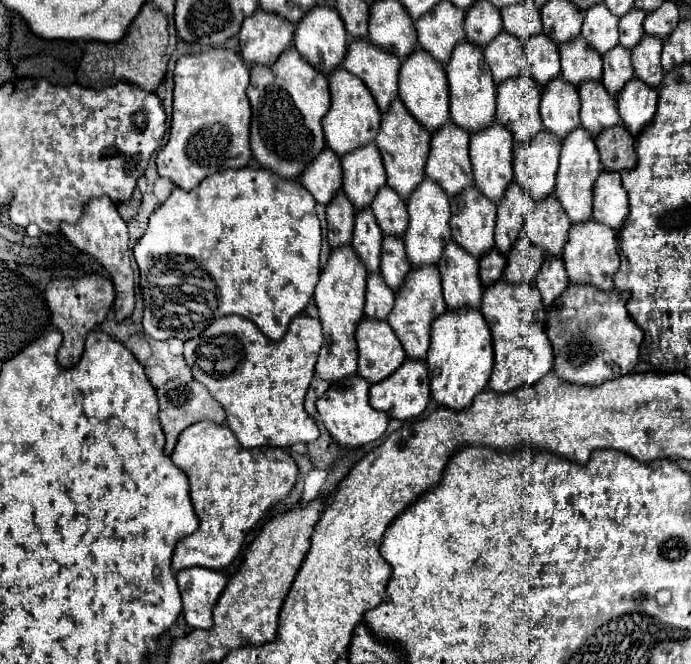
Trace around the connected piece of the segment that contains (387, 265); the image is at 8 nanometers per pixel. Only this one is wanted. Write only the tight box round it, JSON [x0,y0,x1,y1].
[381,236,411,290]

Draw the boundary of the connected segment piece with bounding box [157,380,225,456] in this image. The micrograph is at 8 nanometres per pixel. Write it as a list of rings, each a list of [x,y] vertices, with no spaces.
[[[169,380],[165,382],[161,388],[157,388],[157,398],[159,398],[159,418],[161,418],[161,426],[165,432],[165,454],[169,456],[177,444],[179,434],[189,426],[195,424],[199,420],[213,420],[217,424],[225,422],[225,412],[219,406],[219,402],[209,394],[209,390],[197,382],[191,380],[187,384],[183,384],[181,380]]]

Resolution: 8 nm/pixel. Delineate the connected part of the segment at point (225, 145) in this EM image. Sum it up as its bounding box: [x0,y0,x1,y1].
[157,48,251,190]

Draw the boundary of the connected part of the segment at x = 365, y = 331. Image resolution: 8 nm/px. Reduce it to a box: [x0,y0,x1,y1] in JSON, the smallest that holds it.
[355,316,405,384]

